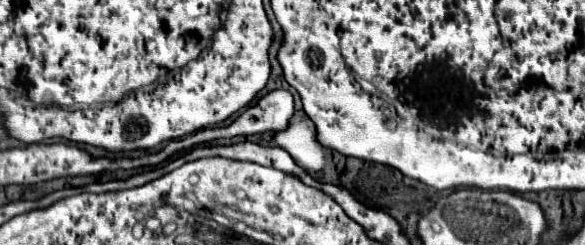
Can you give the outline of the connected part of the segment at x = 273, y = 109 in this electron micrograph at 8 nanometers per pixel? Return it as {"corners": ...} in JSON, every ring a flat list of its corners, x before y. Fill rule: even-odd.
{"corners":[[271,90,267,92,255,106,249,106,239,118,235,118,229,126,221,128,205,128,197,134,189,136,193,144,217,140,217,138,235,138,235,136,251,136,267,130,285,130,293,116,293,96,287,90]]}

